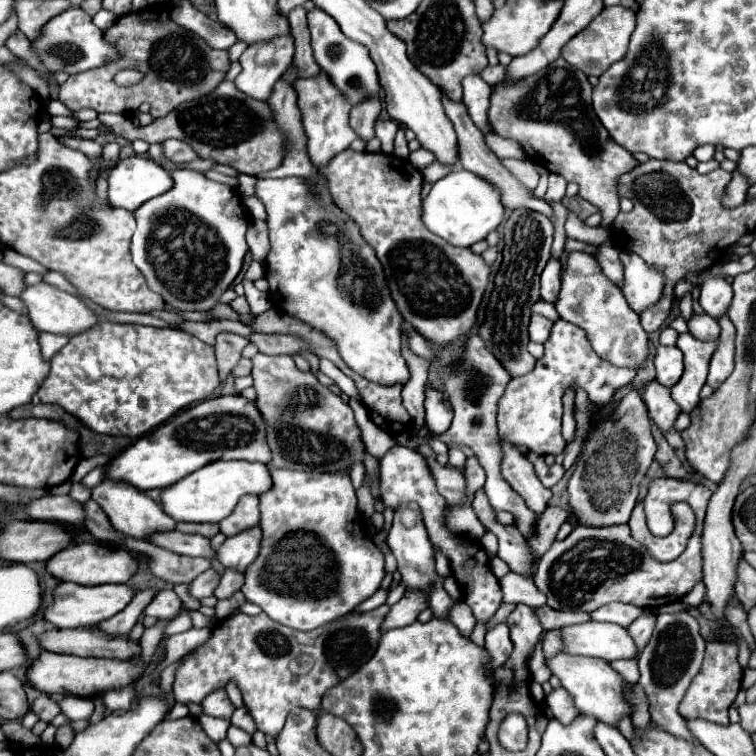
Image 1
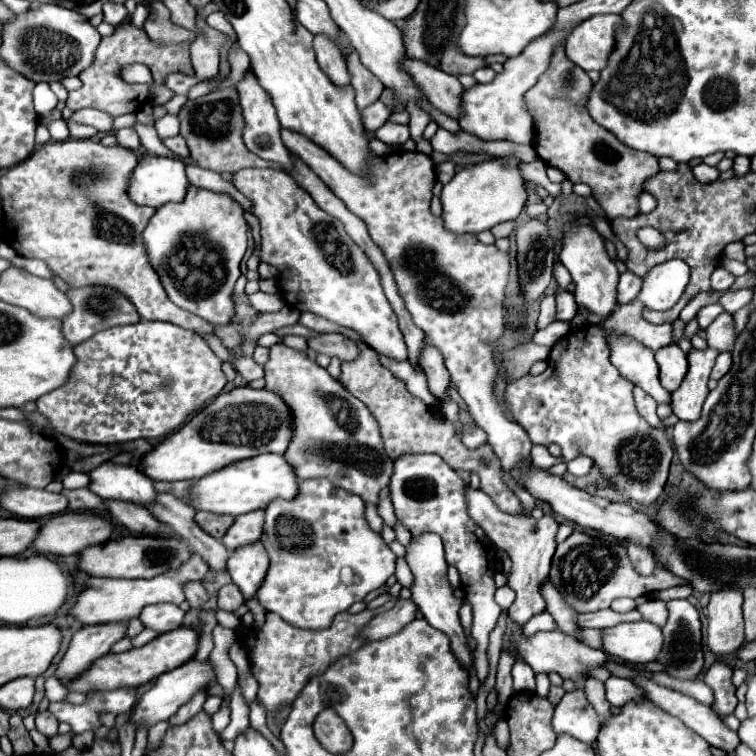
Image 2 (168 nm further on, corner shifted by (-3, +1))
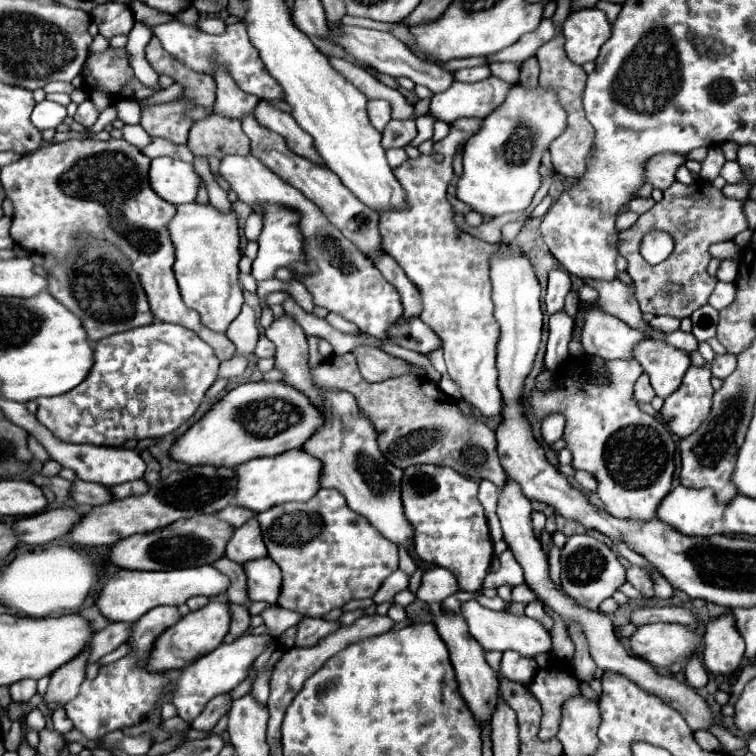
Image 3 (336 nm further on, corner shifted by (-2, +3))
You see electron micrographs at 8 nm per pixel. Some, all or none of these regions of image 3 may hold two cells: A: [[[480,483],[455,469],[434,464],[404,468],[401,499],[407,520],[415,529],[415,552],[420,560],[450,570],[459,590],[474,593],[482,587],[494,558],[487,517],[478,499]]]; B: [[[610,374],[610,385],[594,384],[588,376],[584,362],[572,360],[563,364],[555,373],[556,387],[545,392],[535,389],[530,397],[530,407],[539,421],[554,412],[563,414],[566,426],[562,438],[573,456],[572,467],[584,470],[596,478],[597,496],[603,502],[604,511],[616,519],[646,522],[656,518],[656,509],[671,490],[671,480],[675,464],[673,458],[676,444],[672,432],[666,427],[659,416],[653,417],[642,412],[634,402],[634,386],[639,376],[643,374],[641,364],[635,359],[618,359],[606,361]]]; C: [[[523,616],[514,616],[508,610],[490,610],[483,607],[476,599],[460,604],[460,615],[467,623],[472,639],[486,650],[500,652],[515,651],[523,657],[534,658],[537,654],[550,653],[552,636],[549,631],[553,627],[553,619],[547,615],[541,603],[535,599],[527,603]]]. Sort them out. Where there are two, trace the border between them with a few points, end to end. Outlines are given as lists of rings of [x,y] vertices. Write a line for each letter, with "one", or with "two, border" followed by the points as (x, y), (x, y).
A: one
B: one
C: two, border (523, 615), (536, 619), (548, 631)

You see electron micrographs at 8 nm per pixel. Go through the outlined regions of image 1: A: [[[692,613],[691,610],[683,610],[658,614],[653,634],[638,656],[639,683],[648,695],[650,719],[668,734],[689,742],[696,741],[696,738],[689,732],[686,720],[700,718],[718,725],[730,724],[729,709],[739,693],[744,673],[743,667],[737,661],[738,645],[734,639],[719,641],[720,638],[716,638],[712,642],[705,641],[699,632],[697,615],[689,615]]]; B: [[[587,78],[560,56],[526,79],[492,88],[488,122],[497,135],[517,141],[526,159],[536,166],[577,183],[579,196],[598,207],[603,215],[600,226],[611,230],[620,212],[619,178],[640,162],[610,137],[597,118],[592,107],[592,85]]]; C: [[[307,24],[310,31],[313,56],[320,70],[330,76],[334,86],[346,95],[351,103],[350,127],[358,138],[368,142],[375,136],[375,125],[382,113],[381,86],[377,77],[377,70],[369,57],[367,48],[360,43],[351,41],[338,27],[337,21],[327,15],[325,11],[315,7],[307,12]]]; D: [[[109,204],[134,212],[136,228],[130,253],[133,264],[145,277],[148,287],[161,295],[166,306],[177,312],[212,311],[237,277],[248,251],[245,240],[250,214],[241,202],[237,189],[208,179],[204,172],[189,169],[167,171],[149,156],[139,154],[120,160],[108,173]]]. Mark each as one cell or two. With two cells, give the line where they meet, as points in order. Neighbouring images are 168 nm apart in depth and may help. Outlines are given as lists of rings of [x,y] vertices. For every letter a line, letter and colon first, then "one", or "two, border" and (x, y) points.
A: two, border (707, 641), (698, 673), (690, 681), (677, 707), (679, 714), (685, 720)
B: one
C: two, border (380, 95), (369, 95), (352, 106)
D: two, border (170, 172), (169, 174), (173, 182), (171, 188), (163, 194), (149, 199), (133, 211)

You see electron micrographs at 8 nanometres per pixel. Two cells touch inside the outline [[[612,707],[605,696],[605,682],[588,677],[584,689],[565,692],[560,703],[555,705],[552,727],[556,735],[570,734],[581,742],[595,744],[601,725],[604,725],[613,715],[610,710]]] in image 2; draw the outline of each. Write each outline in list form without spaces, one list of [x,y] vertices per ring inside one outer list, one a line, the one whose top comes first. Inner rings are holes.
[[[588,677],[583,690],[588,697],[588,701],[597,712],[601,725],[604,725],[613,715],[610,710],[613,706],[611,706],[605,696],[605,682],[594,677]]]
[[[583,689],[565,692],[555,705],[552,727],[556,735],[570,734],[587,744],[595,744],[601,722]]]

